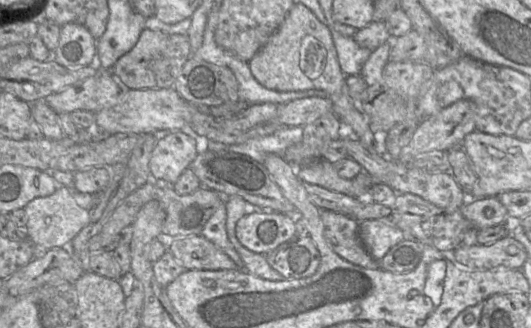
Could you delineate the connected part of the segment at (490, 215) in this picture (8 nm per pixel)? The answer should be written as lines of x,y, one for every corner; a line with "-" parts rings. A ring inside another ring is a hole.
497,196
467,199
460,210
476,230
506,224
508,219
507,210

